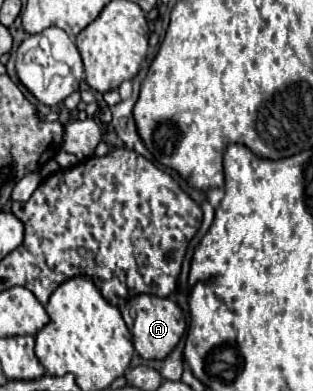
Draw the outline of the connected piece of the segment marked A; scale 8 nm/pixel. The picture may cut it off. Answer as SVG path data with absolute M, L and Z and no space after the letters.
M144 294L144 296L130 298L122 310L122 318L132 334L136 352L144 360L164 360L178 346L186 330L186 318L182 310L170 298L160 298L160 296Z

